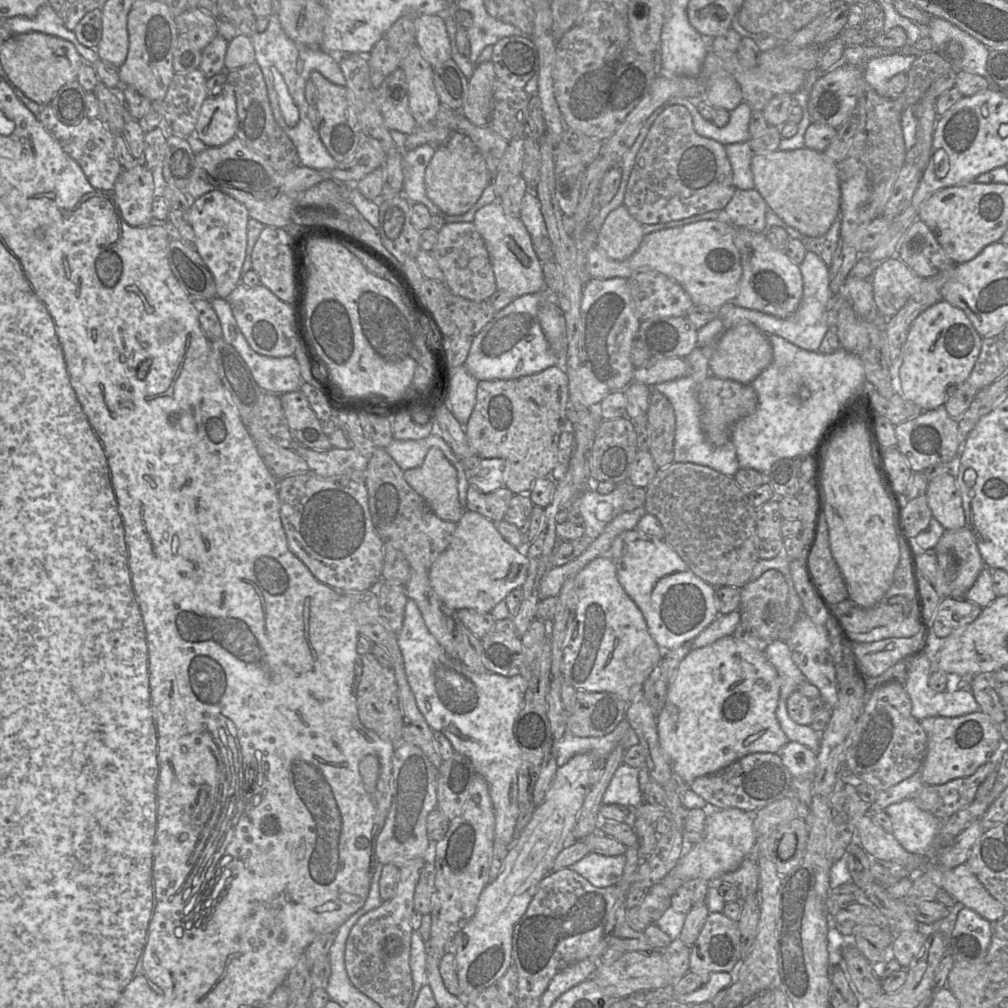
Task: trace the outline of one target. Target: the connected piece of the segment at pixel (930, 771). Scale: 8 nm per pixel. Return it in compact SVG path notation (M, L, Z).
M981 710L958 717L926 717L919 723L927 735L926 754L921 767L924 785L942 785L972 775L990 760L1001 743L996 723Z

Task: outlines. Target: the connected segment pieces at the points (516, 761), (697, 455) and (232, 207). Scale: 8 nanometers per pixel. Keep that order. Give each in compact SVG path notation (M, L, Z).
M409 598L397 639L407 681L420 712L430 728L444 734L454 750L467 756L475 772L486 780L495 814L494 840L510 846L520 813L518 770L522 759L513 727L524 707L521 676L506 677L490 671L476 673L447 655L426 627L416 603Z
M714 341L700 347L696 346L685 358L689 365L689 375L649 386L664 394L671 402L675 413L674 462L690 462L708 466L722 474L734 477L739 470L736 448L730 439L722 446L710 444L701 427L702 407L698 400L698 385L712 375L709 369L709 359L714 350Z
M219 190L207 192L192 201L187 222L195 233L195 249L213 275L217 297L227 299L241 282L249 218L242 203Z

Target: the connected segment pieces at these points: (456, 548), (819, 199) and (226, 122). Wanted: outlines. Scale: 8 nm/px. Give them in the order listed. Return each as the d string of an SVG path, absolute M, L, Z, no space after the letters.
M465 510L450 544L430 567L429 581L439 601L451 610L490 613L513 589L521 588L528 567L527 557L505 541L493 521Z
M802 148L754 154L751 170L755 189L786 224L808 237L821 237L840 213L837 164L823 152Z
M226 82L219 95L204 100L194 133L207 147L214 147L234 138L236 130L236 96L233 86Z

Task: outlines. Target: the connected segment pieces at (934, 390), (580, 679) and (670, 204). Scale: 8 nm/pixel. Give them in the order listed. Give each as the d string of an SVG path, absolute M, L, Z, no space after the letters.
M945 300L933 304L912 322L903 347L899 369L903 398L923 411L944 406L952 391L967 381L981 348L982 337L962 309Z
M599 556L589 562L575 575L574 585L578 602L564 639L561 664L563 680L576 690L614 693L628 704L641 692L644 681L662 660L664 651L650 635L642 612L619 583L616 567L609 557Z
M674 104L658 115L637 153L624 205L642 225L667 223L713 210L722 211L735 190L725 146L697 134L688 109Z

